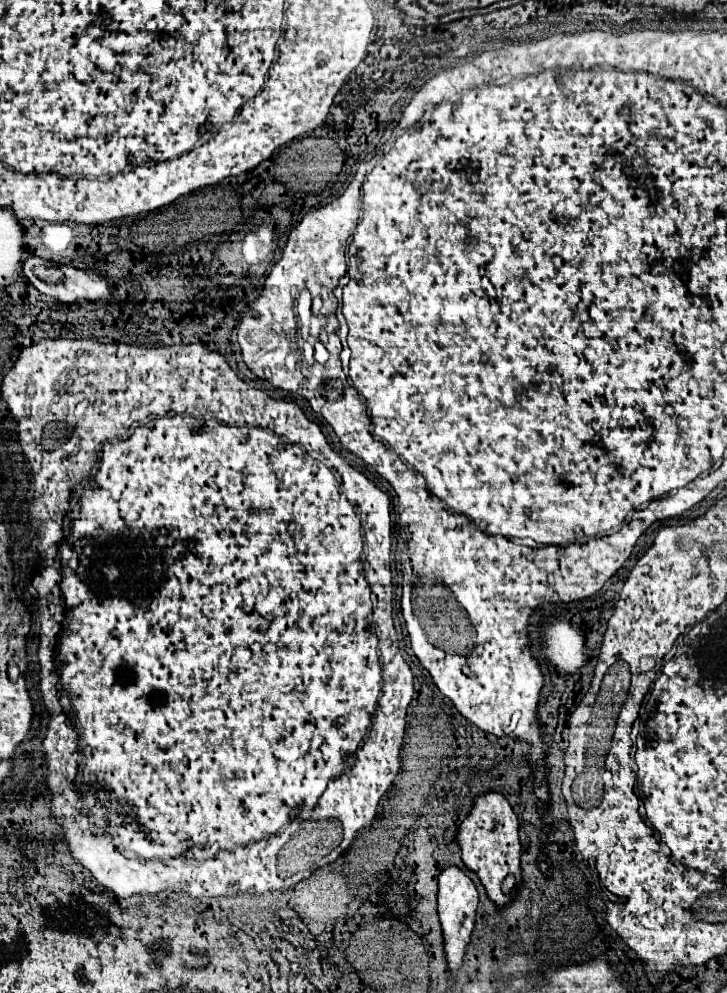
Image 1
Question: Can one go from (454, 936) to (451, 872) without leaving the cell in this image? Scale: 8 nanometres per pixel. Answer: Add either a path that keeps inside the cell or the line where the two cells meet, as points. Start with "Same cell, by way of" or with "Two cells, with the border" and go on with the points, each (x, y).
Same cell, by way of (463, 882)

